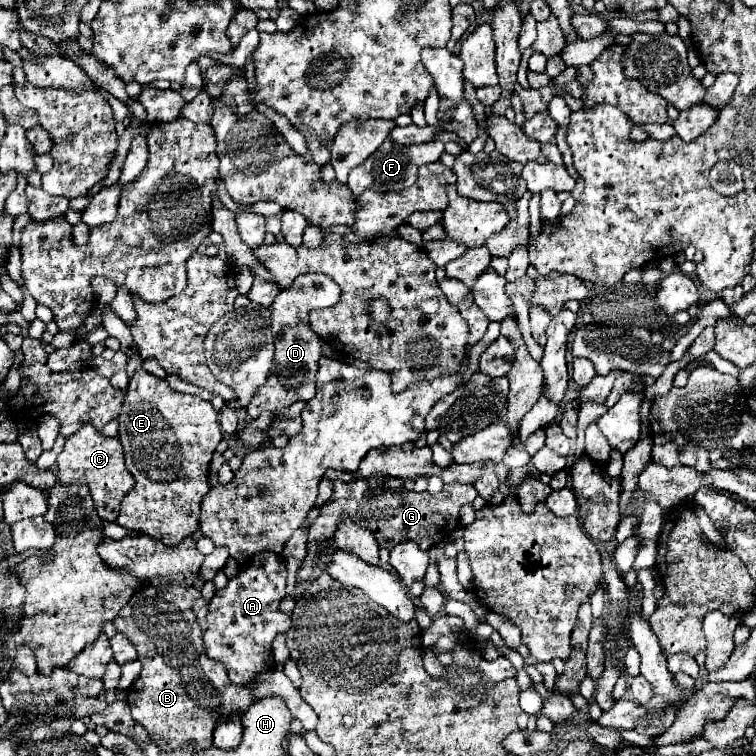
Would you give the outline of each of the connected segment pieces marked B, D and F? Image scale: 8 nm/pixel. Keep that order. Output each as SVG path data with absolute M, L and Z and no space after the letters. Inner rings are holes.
M133 534L133 536L119 538L119 540L103 538L103 540L99 540L97 552L109 568L127 570L131 576L135 576L143 584L143 588L139 588L139 592L135 592L135 596L129 600L129 604L123 608L123 612L119 612L119 616L113 620L117 632L125 634L135 644L135 648L139 652L139 660L143 664L141 676L135 680L135 684L127 692L127 704L131 706L133 720L149 732L151 740L161 750L185 748L187 744L195 744L195 752L211 748L211 740L213 740L211 730L215 728L215 718L243 714L255 702L255 698L249 688L239 688L237 684L231 684L223 664L211 660L205 654L203 632L191 610L193 600L197 600L201 596L201 588L205 584L199 578L203 554L197 550L195 540L191 536L187 536L177 546L165 546L165 544L161 544L161 540Z
M305 274L299 276L291 288L281 290L275 302L269 306L271 324L273 324L273 338L275 338L275 358L271 372L267 376L267 384L259 388L255 398L251 400L247 412L249 416L257 418L265 410L281 412L291 404L303 400L311 400L315 396L315 374L317 374L317 360L321 356L321 338L315 336L309 328L309 312L313 308L333 306L341 298L341 288L325 274Z
M385 140L363 164L359 164L357 168L351 170L347 186L351 188L351 192L355 196L359 196L365 190L387 192L387 190L409 188L417 180L417 168L423 164L429 164L429 162L437 162L439 156L443 154L443 150L445 150L445 144L439 140L433 140L427 144L413 144L413 146L399 146L393 140Z

